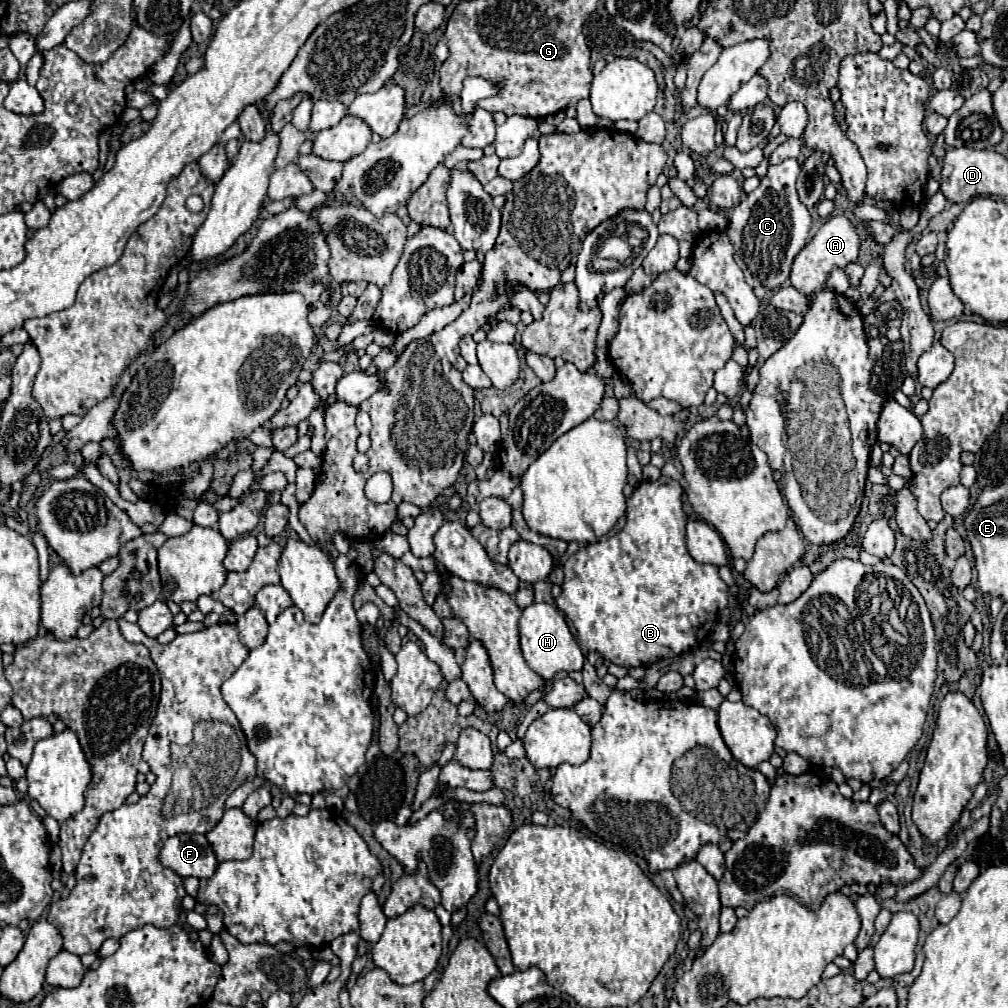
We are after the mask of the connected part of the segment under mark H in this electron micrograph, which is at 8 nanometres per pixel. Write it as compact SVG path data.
M533 602L531 606L527 606L519 620L519 634L521 634L521 650L523 650L525 662L543 680L551 680L557 672L573 672L573 670L583 668L585 656L583 656L579 644L575 642L573 634L569 632L565 616L551 604Z

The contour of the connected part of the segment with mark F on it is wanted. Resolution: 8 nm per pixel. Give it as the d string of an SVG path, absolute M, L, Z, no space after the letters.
M175 834L167 838L159 852L159 862L181 878L209 878L217 868L211 844L203 834Z

